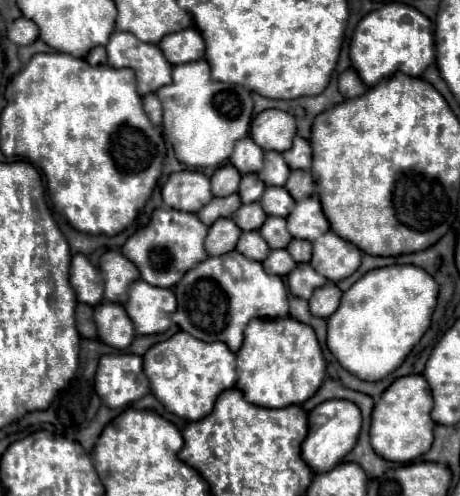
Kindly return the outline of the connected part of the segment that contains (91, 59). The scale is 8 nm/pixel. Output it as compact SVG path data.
M97 46L93 48L87 58L85 58L91 66L101 66L101 64L107 64L107 54L105 54L105 48L103 46Z

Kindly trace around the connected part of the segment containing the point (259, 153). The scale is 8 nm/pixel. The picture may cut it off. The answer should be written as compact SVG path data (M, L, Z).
M247 136L235 142L235 150L229 162L241 172L241 176L257 174L263 168L263 150L259 150L259 146L255 146L255 142Z

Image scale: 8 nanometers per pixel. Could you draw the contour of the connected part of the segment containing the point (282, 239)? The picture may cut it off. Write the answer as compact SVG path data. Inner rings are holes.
M269 216L267 222L261 226L259 230L265 238L265 242L269 244L271 250L277 250L277 248L285 248L289 242L291 242L291 234L287 230L287 224L285 224L285 218L275 218L275 216Z

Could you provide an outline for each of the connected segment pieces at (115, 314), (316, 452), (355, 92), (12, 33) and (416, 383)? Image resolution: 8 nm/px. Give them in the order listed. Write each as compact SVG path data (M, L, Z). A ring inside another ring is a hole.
M101 302L99 306L95 306L93 318L95 318L97 334L101 342L117 350L125 350L133 342L135 338L133 322L131 318L127 318L127 312L121 304Z
M327 400L309 412L309 434L303 440L303 460L313 472L333 470L353 450L361 430L361 412L349 400Z
M353 68L345 70L343 74L339 74L339 92L345 96L345 98L357 98L361 96L363 92L367 90L367 86L359 80L357 72Z
M19 18L15 20L11 26L9 26L9 32L7 32L9 40L15 42L15 44L31 44L37 40L39 36L39 28L35 26L35 22L27 20L27 18Z
M405 376L395 380L379 398L379 402L373 408L373 420L371 420L371 446L373 450L391 462L409 464L417 460L421 454L425 454L433 444L433 428L435 422L431 420L429 412L433 408L431 390L427 386L427 380L423 376Z

